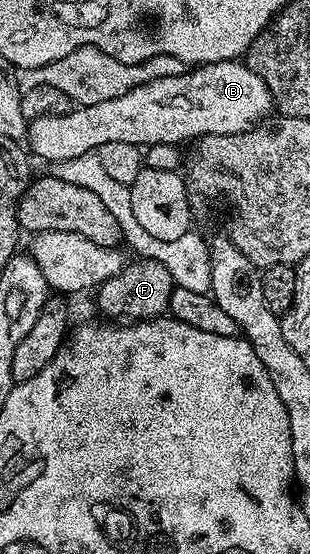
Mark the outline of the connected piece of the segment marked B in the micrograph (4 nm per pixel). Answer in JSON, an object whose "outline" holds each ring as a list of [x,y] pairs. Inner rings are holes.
{"outline":[[[241,60],[221,61],[191,68],[180,75],[150,81],[147,85],[136,87],[116,99],[104,99],[104,103],[74,107],[64,115],[33,118],[28,125],[28,145],[35,158],[43,157],[46,163],[53,163],[93,153],[104,147],[104,143],[132,143],[139,147],[178,145],[181,141],[193,142],[199,137],[208,135],[246,133],[255,125],[261,125],[271,113],[270,92],[264,79],[260,79],[260,75],[256,75],[256,71],[252,71],[250,66]]]}

